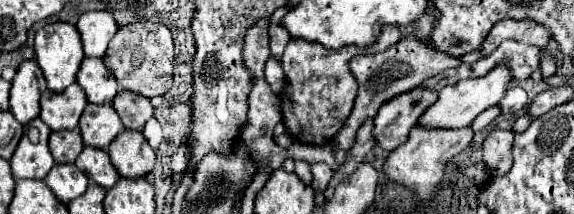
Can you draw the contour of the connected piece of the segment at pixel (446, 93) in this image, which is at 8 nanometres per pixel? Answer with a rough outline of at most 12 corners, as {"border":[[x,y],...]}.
{"border":[[507,64],[437,92],[417,126],[465,128],[511,82]]}

